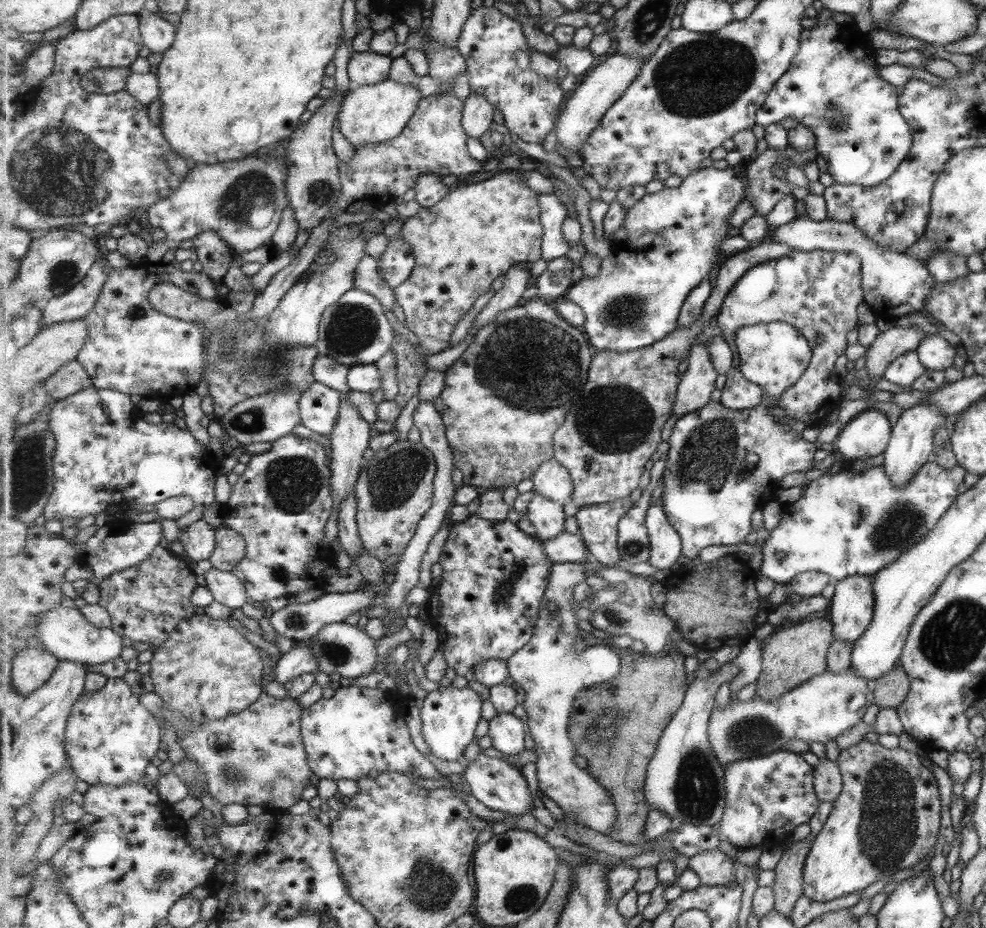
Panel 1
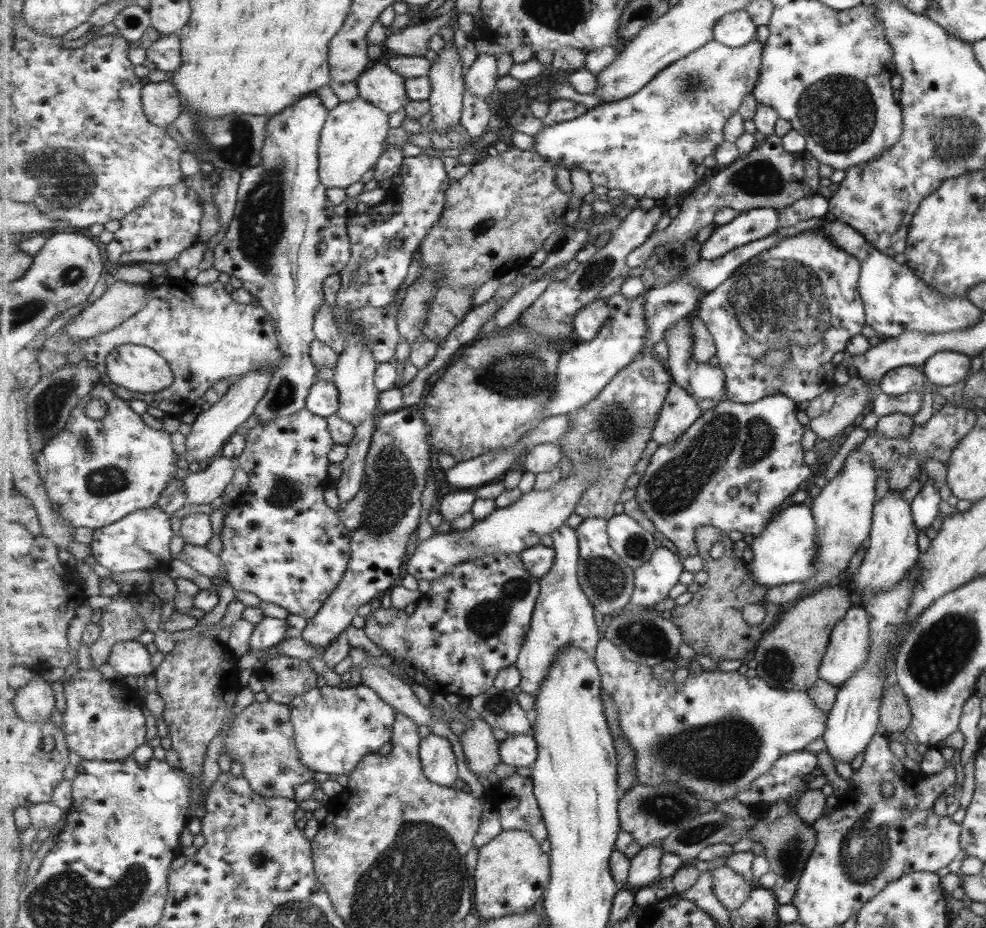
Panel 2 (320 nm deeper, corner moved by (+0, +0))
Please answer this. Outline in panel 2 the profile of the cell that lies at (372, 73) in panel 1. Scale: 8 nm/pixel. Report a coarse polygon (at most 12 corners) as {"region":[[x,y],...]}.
{"region":[[373,63],[357,83],[360,97],[385,114],[411,101],[406,79]]}

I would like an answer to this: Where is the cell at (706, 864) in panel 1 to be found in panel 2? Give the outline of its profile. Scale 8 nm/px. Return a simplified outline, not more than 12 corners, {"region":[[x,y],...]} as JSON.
{"region":[[726,865],[711,872],[715,894],[730,911],[749,900],[753,886]]}

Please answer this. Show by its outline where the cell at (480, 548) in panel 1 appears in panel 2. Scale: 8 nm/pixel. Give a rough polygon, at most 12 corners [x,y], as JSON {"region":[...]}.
{"region":[[491,554],[363,629],[406,680],[476,697],[517,664],[540,580]]}

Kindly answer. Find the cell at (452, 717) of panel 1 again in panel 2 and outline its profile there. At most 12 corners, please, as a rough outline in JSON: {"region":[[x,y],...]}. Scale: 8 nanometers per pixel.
{"region":[[431,731],[420,744],[423,772],[451,788],[459,780],[447,738]]}

